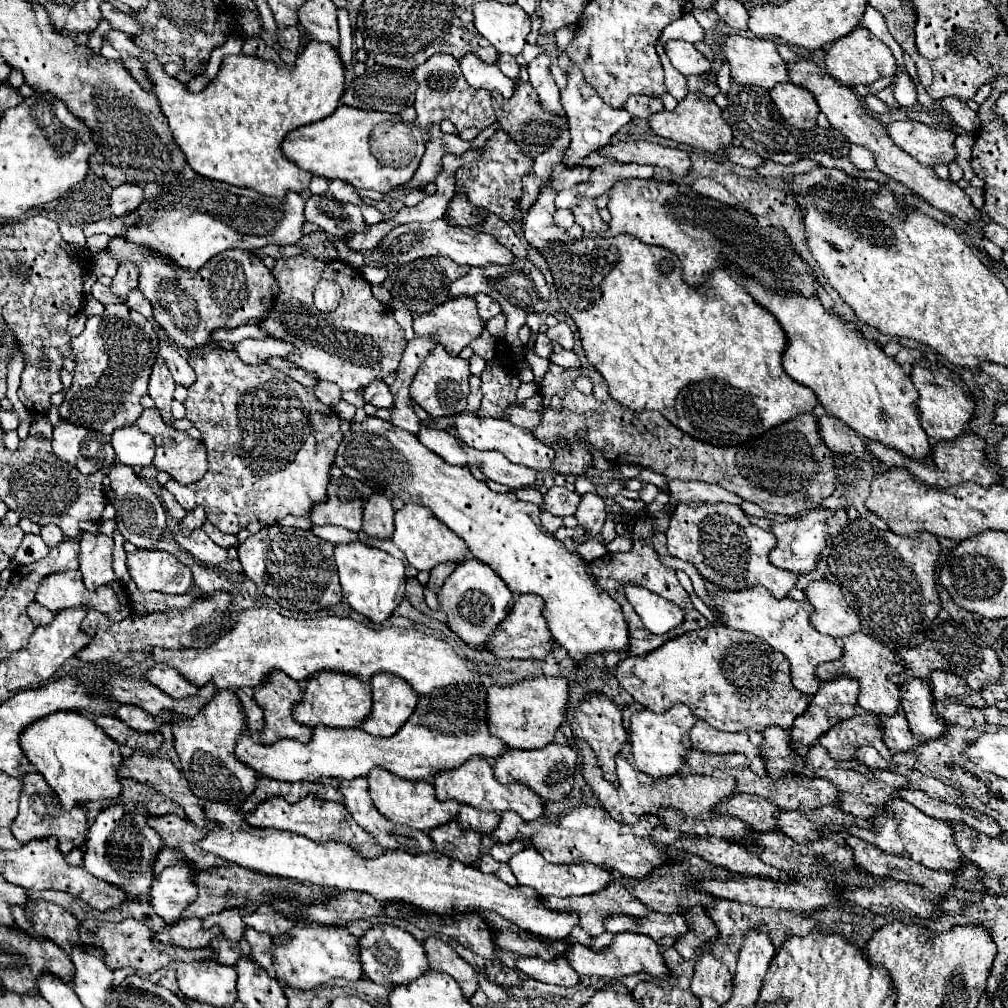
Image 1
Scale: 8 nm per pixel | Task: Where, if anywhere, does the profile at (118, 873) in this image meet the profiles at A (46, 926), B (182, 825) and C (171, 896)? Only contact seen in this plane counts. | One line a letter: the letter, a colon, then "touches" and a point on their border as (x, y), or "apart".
A: apart
B: touches (155, 830)
C: touches (153, 871)

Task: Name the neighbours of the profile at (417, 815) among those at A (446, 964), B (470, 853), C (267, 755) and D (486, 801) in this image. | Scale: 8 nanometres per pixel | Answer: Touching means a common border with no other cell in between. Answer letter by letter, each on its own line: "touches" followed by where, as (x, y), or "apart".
A: apart
B: touches (442, 824)
C: touches (397, 775)
D: touches (441, 799)

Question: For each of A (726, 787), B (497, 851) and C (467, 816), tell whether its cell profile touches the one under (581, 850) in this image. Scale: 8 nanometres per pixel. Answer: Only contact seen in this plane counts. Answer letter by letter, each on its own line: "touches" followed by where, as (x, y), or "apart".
A: touches (624, 822)
B: touches (512, 841)
C: touches (497, 825)

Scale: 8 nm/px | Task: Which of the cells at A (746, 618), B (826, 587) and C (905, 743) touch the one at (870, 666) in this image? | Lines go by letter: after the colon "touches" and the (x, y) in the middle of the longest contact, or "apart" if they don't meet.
A: touches (828, 661)
B: touches (850, 634)
C: touches (888, 714)

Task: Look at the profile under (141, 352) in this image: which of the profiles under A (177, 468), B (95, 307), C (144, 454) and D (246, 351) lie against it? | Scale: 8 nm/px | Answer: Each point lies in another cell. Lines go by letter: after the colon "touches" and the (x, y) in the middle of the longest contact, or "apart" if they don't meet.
A: touches (139, 415)
B: touches (98, 315)
C: touches (121, 427)
D: apart

